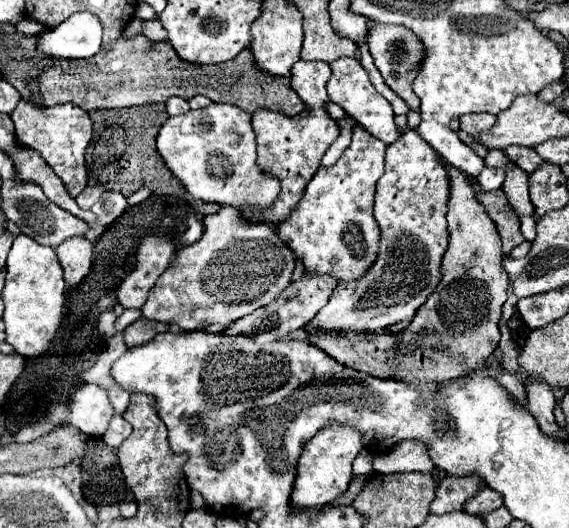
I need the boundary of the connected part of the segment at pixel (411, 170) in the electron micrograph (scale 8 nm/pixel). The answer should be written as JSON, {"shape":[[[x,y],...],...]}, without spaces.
{"shape":[[[406,127],[404,135],[388,145],[386,149],[386,173],[378,181],[374,217],[382,231],[380,253],[376,265],[368,271],[368,277],[356,281],[356,285],[344,285],[344,289],[336,289],[330,301],[318,311],[318,315],[304,325],[306,333],[348,333],[348,331],[380,331],[388,325],[400,321],[412,321],[414,313],[420,305],[426,303],[428,295],[436,289],[440,281],[440,265],[442,257],[448,249],[448,223],[446,223],[446,205],[450,195],[448,173],[442,165],[440,155],[410,127]]]}

